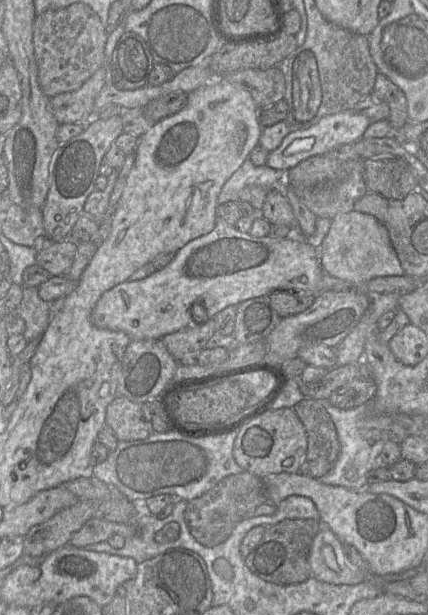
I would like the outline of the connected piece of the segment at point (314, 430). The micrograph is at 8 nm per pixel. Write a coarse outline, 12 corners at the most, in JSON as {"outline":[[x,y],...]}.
{"outline":[[321,402],[293,407],[307,434],[300,473],[320,478],[340,453],[335,425]]}

